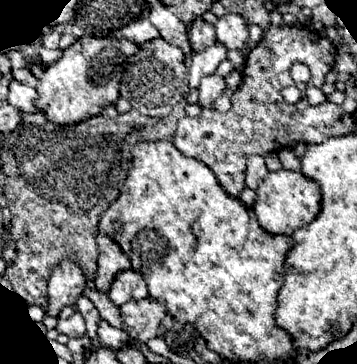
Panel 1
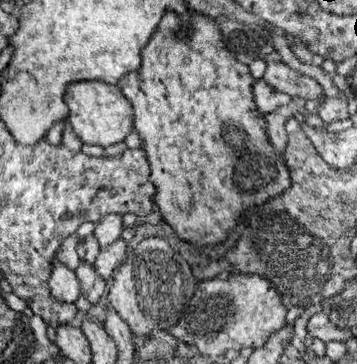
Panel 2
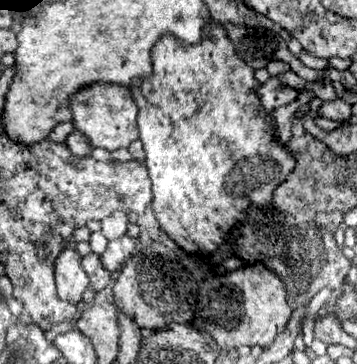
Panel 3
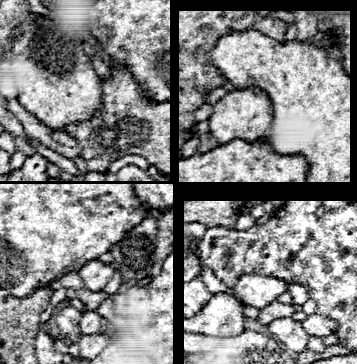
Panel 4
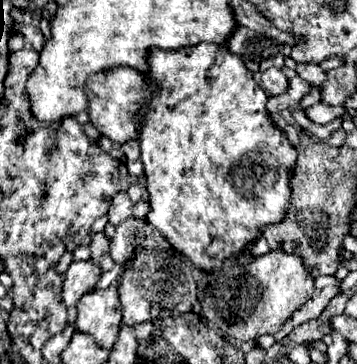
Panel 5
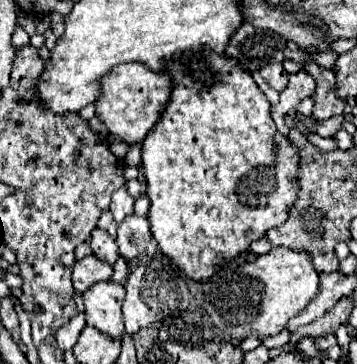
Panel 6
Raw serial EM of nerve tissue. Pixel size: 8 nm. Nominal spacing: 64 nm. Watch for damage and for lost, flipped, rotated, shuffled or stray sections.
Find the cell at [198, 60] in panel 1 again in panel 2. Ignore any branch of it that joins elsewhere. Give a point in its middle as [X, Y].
[110, 259]

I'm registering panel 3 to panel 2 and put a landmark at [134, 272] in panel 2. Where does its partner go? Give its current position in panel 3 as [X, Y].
[136, 271]

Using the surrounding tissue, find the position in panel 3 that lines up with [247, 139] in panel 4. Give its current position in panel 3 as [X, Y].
[137, 111]

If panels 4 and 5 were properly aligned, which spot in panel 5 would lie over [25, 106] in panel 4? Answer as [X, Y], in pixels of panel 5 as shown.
[277, 330]

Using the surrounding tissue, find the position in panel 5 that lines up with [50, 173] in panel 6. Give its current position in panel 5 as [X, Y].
[49, 176]

